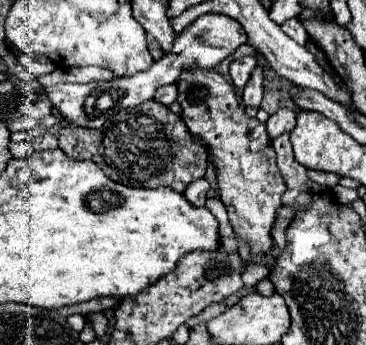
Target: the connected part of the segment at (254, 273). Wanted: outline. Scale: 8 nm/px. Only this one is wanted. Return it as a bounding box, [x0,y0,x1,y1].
[242,264,268,288]

